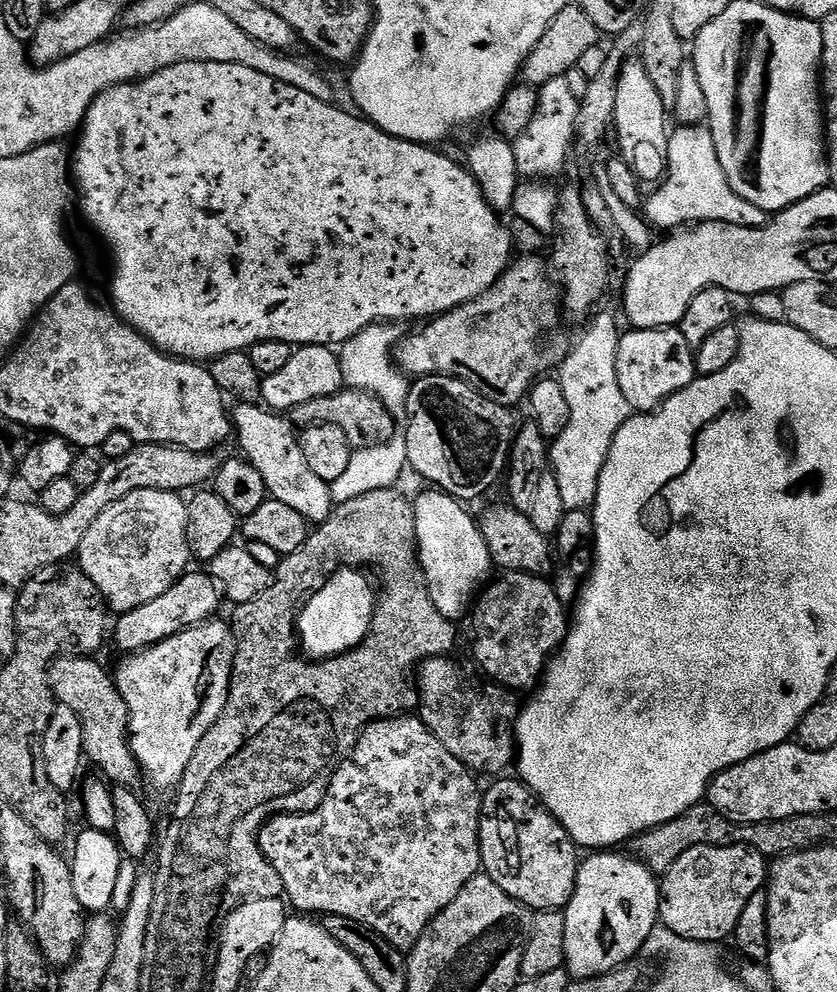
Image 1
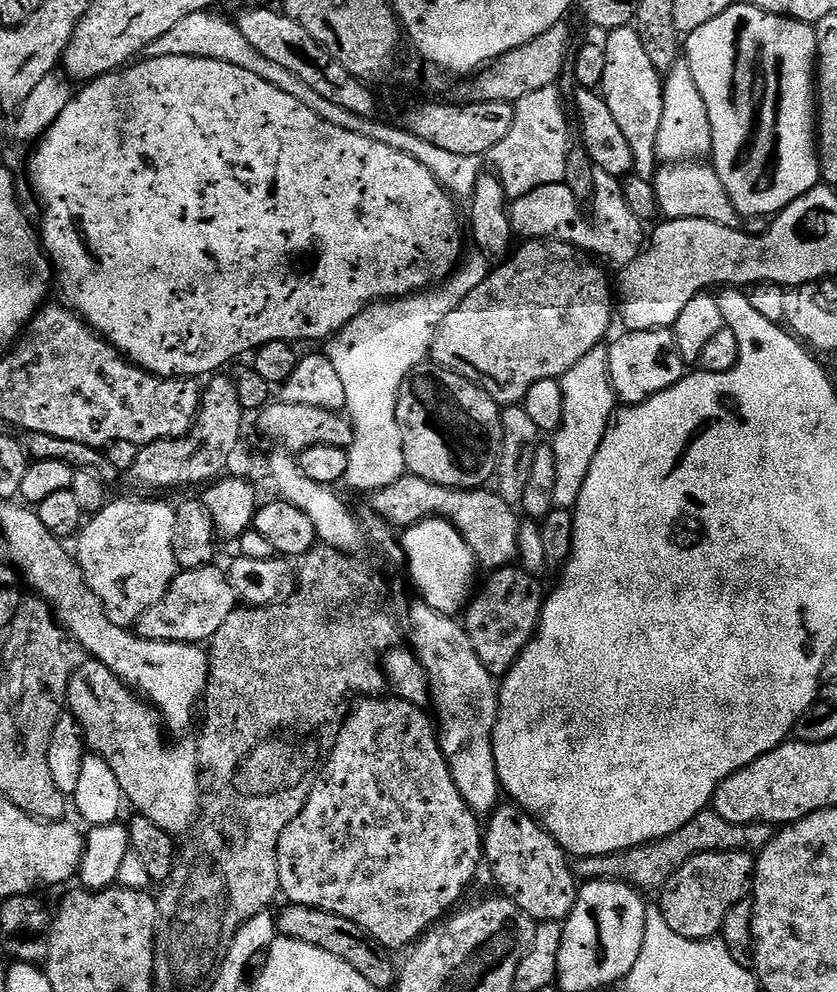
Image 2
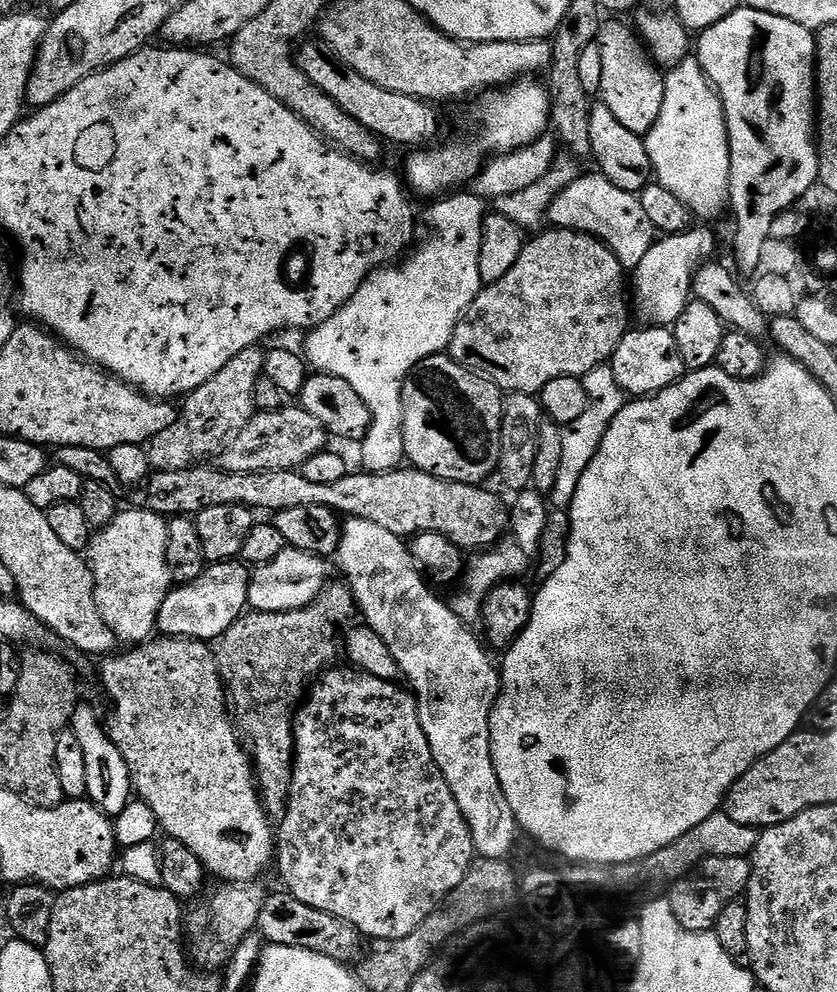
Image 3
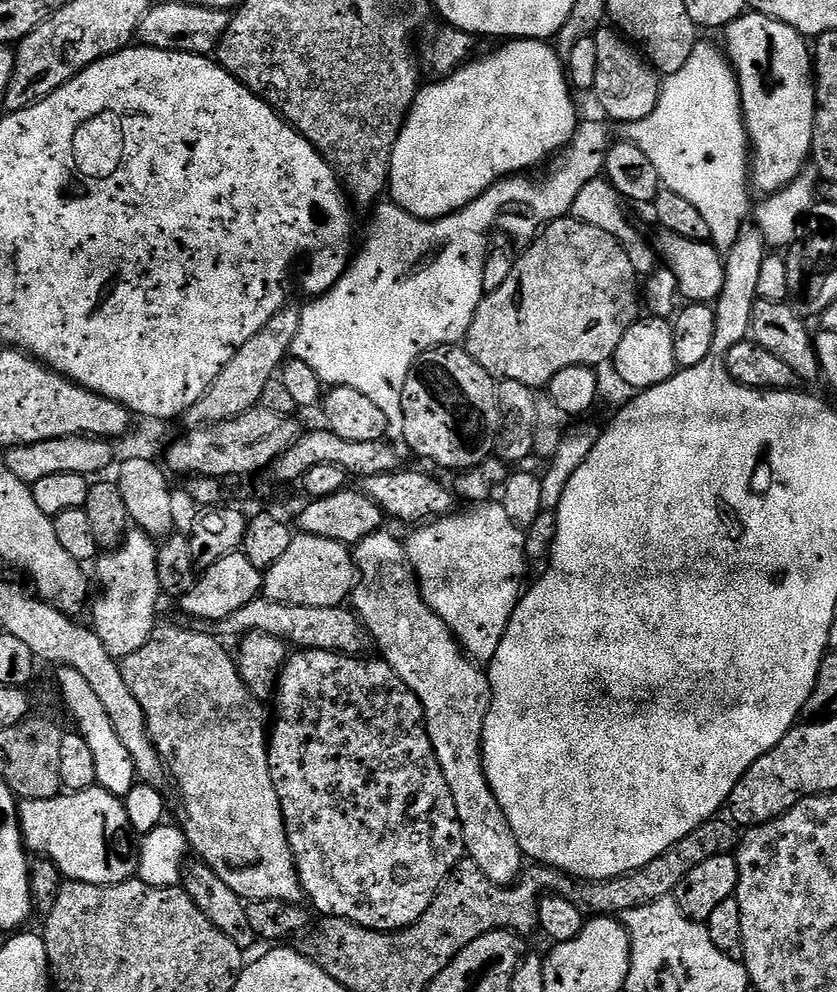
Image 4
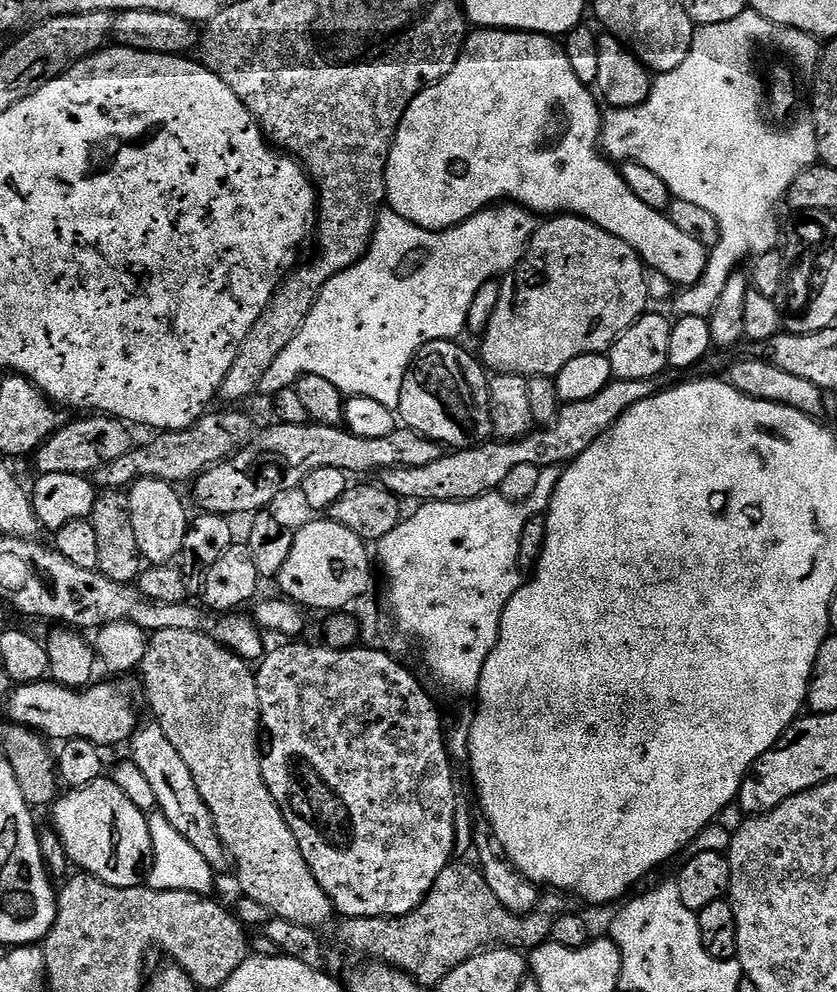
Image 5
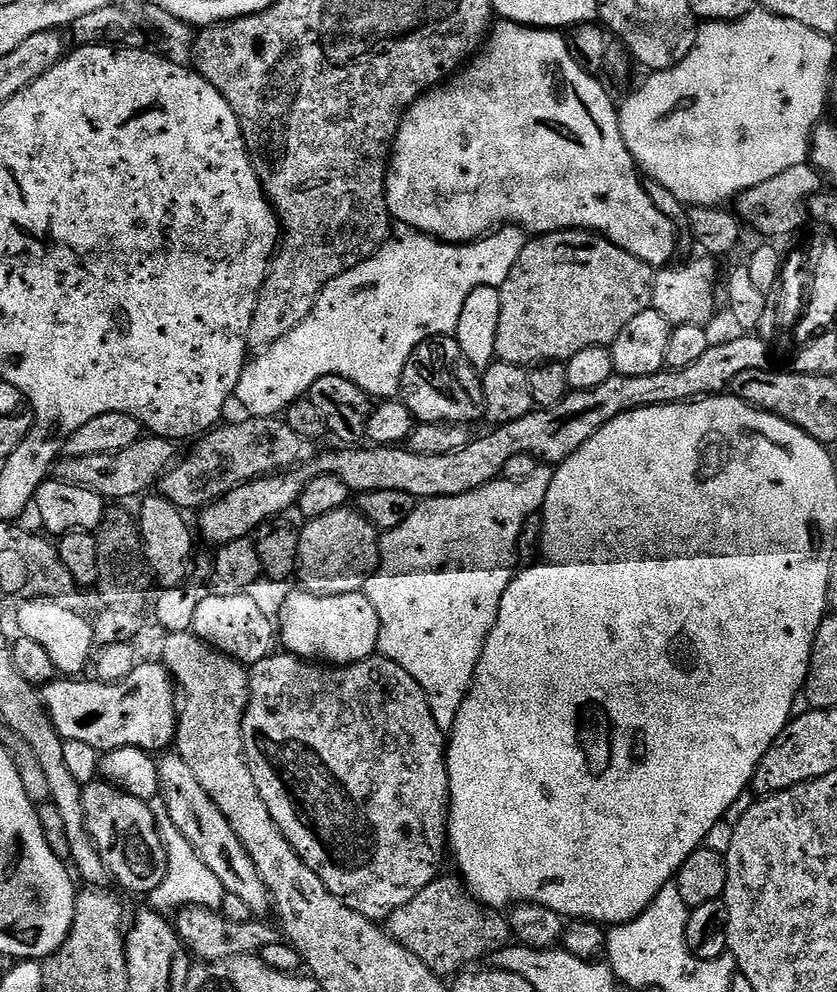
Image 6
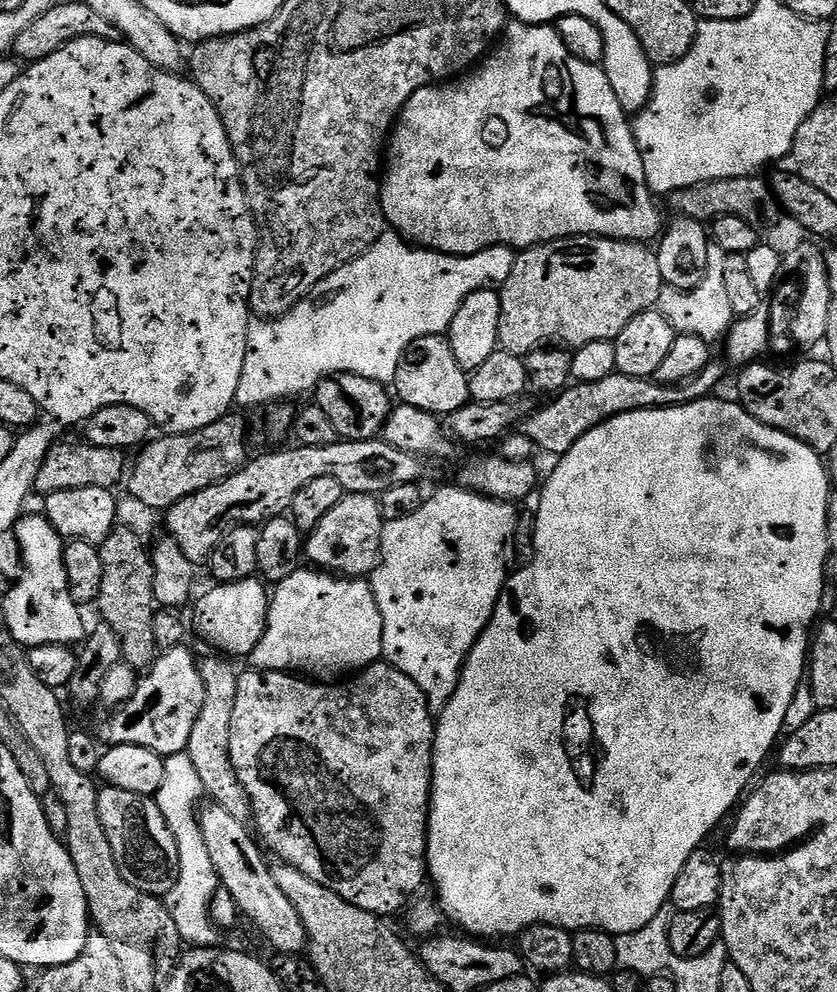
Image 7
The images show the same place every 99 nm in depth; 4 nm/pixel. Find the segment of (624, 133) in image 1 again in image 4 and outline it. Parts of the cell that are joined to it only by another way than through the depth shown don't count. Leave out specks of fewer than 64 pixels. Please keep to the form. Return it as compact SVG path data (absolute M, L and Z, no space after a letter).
M605 26L593 36L598 51L598 71L595 75L594 95L601 108L618 124L640 121L653 113L660 97L659 73L647 59L615 29Z

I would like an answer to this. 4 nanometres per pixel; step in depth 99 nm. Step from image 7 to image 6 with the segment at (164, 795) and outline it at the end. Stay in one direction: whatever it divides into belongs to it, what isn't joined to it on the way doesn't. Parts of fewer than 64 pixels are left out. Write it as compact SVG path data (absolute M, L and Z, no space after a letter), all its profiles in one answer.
M159 795L153 798L150 807L156 819L162 842L166 846L168 869L166 878L162 878L162 886L147 893L146 900L152 903L149 905L161 914L176 914L182 908L223 909L225 890L222 882L218 882L218 877L210 871L210 866L206 866L206 862L202 862L202 858L194 850L194 846L190 846L190 842L186 842L186 838L182 838L182 830L178 830L178 826L174 826L174 818L170 818L170 810L166 808L164 797Z

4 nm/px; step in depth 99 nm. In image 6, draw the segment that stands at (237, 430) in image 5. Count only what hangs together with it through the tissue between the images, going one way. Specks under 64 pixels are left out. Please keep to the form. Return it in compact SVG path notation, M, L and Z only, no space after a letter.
M148 434L138 442L134 442L134 446L118 450L118 454L90 454L87 458L64 456L55 465L54 476L55 479L70 486L82 486L82 490L94 490L94 494L101 496L105 502L128 502L124 500L132 499L135 501L159 485L160 477L178 459L176 448L177 445L173 441Z

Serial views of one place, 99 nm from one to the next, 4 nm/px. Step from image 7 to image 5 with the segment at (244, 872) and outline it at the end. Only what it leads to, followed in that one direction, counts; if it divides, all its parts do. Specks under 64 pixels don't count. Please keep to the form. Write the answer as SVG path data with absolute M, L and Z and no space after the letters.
M137 730L132 734L130 747L132 747L130 759L150 781L150 786L154 789L156 808L166 818L166 822L170 822L170 826L174 826L174 830L178 830L178 834L186 838L186 842L190 842L190 846L194 846L194 850L198 850L202 858L206 858L206 862L213 870L220 870L223 864L227 865L228 853L224 851L222 842L218 838L218 830L214 826L208 807L202 802L202 796L194 786L194 776L187 769L186 762L182 762L178 750L174 750L166 734L159 730L153 732Z

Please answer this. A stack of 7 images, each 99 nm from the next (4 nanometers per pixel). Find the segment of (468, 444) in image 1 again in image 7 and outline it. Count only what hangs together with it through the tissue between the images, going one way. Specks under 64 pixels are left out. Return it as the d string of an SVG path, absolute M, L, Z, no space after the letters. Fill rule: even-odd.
M427 336L418 338L404 352L402 362L396 371L394 392L400 404L409 404L418 410L426 410L435 416L446 418L454 410L470 402L470 376L458 366L454 350L444 336ZM400 395L400 398L399 396Z

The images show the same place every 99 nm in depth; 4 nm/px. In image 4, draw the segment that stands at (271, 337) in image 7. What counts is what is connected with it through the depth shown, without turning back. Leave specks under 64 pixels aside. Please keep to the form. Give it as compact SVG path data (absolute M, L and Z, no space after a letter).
M592 120L585 124L583 121L567 148L551 161L552 169L541 180L528 181L527 175L513 174L490 185L462 210L451 212L440 220L419 220L397 204L377 203L372 229L368 232L368 245L355 253L342 278L338 278L329 292L308 302L312 304L303 305L291 355L306 362L306 366L310 366L310 370L314 370L325 385L353 388L358 390L358 394L366 394L366 398L370 398L370 402L386 414L389 429L403 429L402 390L412 364L423 352L432 348L459 345L468 334L472 315L486 295L482 286L482 270L490 255L488 239L492 231L505 232L516 240L531 242L548 225L565 219L582 188L601 175L609 144L608 132L602 125Z

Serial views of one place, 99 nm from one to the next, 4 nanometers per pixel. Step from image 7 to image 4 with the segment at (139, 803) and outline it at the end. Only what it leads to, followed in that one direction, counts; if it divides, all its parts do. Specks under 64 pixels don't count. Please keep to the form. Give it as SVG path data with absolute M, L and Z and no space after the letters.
M99 786L68 792L49 800L25 800L19 805L20 833L29 853L54 862L65 881L121 884L138 872L138 848L121 797Z

